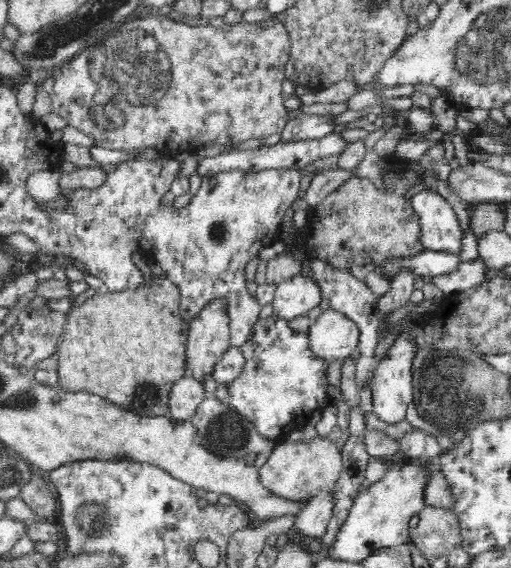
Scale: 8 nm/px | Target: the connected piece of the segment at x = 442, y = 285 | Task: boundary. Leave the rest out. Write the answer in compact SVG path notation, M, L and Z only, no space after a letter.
M477 257L469 262L461 262L455 273L435 276L429 281L437 286L444 295L461 293L481 285L485 280L483 279L485 272L487 272L487 267L483 265L483 260Z

